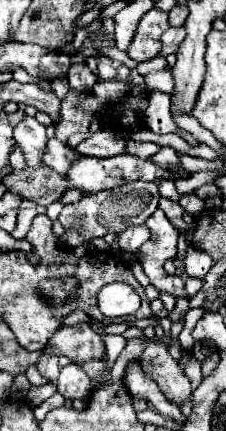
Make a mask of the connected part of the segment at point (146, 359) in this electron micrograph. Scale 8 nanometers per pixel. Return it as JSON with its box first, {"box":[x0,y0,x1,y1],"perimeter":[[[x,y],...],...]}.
{"box":[139,340,193,406],"perimeter":[[[153,340],[139,358],[139,362],[146,376],[157,383],[167,400],[183,406],[187,400],[193,398],[189,378],[183,374],[179,362],[171,358],[165,344]]]}

